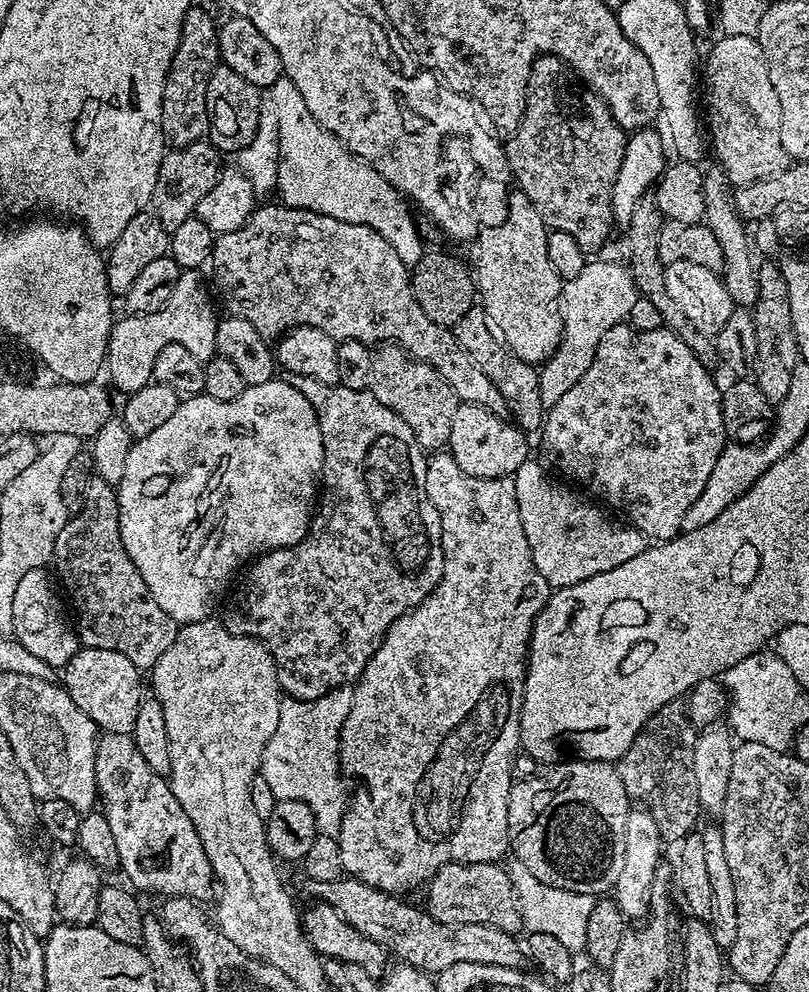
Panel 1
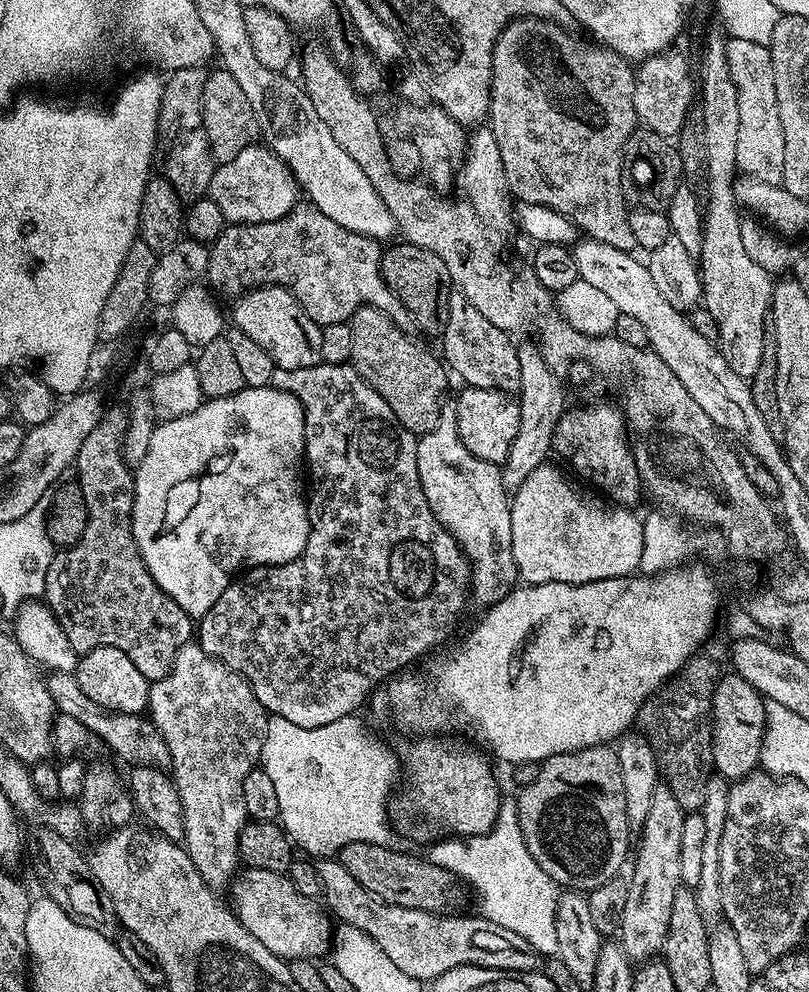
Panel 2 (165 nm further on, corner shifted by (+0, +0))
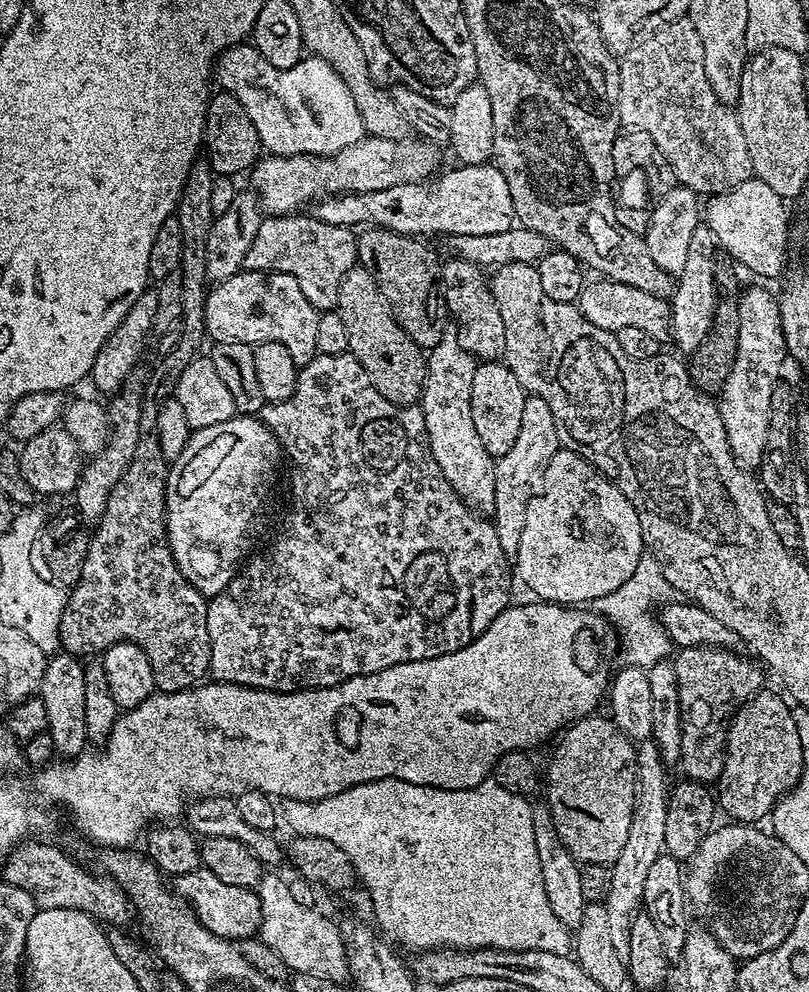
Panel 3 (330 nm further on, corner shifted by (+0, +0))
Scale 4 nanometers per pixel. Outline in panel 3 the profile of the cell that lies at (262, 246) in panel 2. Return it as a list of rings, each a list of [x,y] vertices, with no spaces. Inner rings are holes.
[[[272,214],[261,219],[258,226],[258,234],[254,234],[254,242],[250,242],[250,248],[246,250],[244,268],[250,272],[285,272],[298,282],[302,294],[317,310],[335,309],[338,302],[338,290],[342,278],[351,268],[357,267],[356,237],[357,233],[351,227],[330,225],[320,221],[315,214]]]

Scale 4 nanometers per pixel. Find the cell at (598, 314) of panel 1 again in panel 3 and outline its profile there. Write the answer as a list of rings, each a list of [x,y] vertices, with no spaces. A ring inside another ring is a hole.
[[[529,395],[522,406],[522,426],[514,446],[506,450],[504,456],[496,460],[496,481],[494,482],[494,512],[490,519],[496,527],[498,543],[502,546],[505,557],[515,558],[522,540],[522,526],[526,526],[526,510],[532,497],[538,491],[540,477],[550,458],[559,452],[562,445],[558,438],[558,428],[550,406],[537,396]]]

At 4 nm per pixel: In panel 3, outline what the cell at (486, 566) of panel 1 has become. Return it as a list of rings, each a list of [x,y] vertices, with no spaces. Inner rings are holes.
[[[441,338],[427,353],[428,377],[424,379],[424,392],[420,395],[418,407],[424,413],[424,434],[428,437],[428,453],[438,466],[440,475],[450,482],[450,486],[460,501],[477,514],[494,512],[494,482],[496,481],[496,460],[482,446],[478,439],[478,430],[474,430],[474,418],[470,414],[470,398],[477,359],[470,355],[459,342],[459,339]]]

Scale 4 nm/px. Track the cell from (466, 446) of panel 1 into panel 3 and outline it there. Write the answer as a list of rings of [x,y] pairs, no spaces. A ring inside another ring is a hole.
[[[490,360],[477,363],[472,383],[470,414],[474,418],[474,430],[478,430],[478,439],[482,446],[494,458],[499,458],[514,446],[518,430],[522,426],[522,406],[526,393],[518,378],[508,369],[507,363]]]

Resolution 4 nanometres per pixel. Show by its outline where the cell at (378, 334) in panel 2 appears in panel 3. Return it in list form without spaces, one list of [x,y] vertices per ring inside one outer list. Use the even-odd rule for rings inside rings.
[[[362,267],[351,268],[342,278],[338,290],[338,302],[334,310],[342,318],[346,326],[346,334],[350,337],[348,352],[362,366],[362,370],[366,370],[374,390],[378,390],[378,394],[382,394],[382,398],[386,398],[386,402],[391,404],[415,405],[424,392],[424,379],[428,377],[426,352],[409,338],[406,330],[402,330],[402,326],[392,313],[392,307],[380,292],[376,279]]]

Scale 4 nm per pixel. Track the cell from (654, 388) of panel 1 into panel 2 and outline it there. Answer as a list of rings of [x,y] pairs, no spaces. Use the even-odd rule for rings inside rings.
[[[600,404],[597,408],[576,408],[560,417],[554,441],[555,455],[560,455],[577,477],[585,476],[597,484],[605,497],[625,506],[636,506],[642,496],[640,471],[633,456],[633,445],[626,431],[626,420],[619,407]]]

